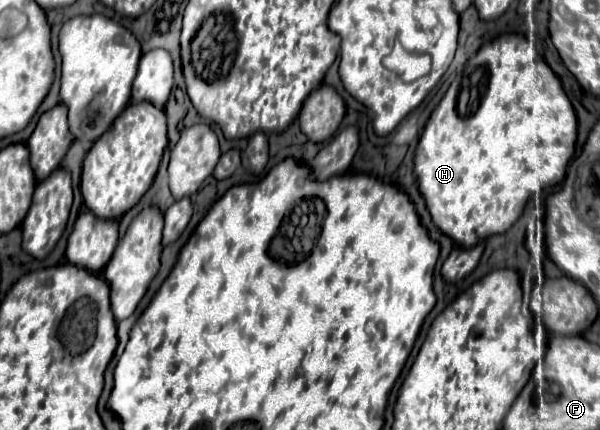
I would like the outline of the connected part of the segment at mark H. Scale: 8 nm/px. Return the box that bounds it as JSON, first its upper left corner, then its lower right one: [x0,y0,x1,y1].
[415,35,577,249]

